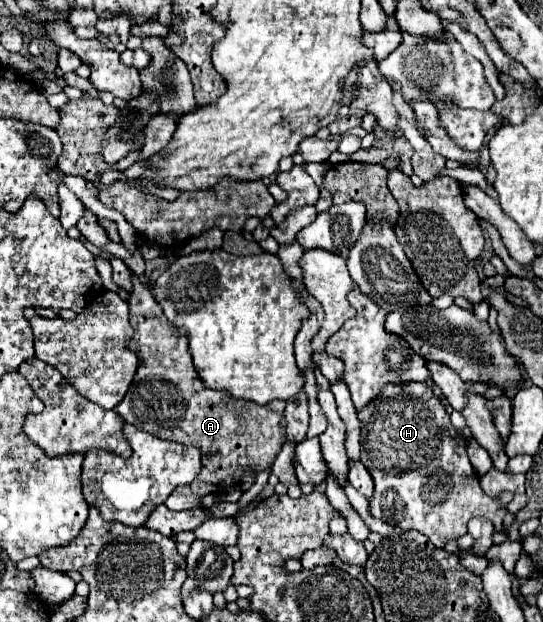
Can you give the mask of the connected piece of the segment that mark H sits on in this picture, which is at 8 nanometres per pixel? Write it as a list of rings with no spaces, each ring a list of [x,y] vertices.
[[[409,382],[405,386],[387,384],[379,398],[375,398],[367,408],[359,410],[361,422],[361,462],[367,466],[375,482],[375,494],[369,504],[371,514],[391,526],[403,530],[423,532],[437,548],[443,548],[449,540],[455,540],[467,532],[467,522],[475,516],[485,516],[495,524],[495,530],[503,528],[503,518],[507,508],[497,500],[483,494],[479,476],[469,462],[467,442],[455,430],[449,420],[445,406],[435,398],[427,384]]]

